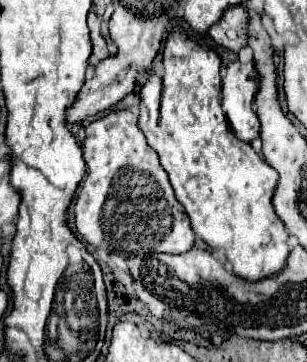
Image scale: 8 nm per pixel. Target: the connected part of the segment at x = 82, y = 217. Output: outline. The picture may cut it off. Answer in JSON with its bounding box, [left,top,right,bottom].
[75,109,195,255]

